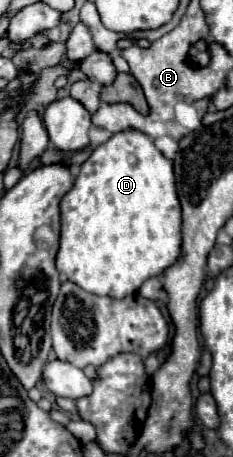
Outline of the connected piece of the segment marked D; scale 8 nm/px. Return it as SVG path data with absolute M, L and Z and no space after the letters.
M124 130L96 146L80 166L72 190L60 202L62 236L56 268L80 288L110 298L136 292L144 280L160 276L180 256L180 202L174 184L172 162L140 130Z

